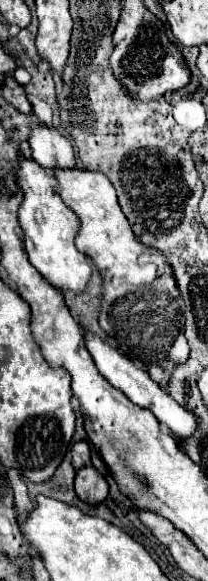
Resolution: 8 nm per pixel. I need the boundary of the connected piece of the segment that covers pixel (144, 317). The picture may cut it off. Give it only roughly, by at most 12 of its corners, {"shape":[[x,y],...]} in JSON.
{"shape":[[57,129],[33,159],[75,199],[77,249],[103,277],[101,329],[133,361],[185,363],[167,257],[135,237],[103,173]]}

